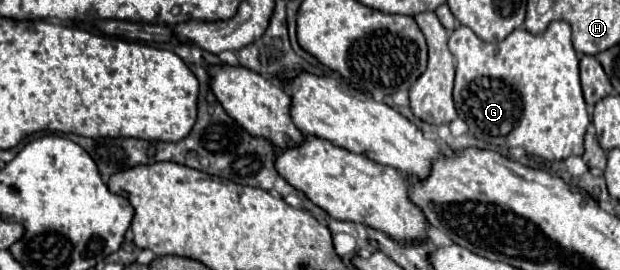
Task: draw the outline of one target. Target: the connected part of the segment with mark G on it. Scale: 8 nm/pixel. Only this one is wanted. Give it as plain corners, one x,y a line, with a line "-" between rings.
552,22
544,34
530,34
526,28
516,28
502,42
484,42
470,28
458,26
448,40
448,48
456,58
454,104
458,116
468,124
470,136
476,140
506,148
518,146
528,154
544,160
566,160
568,156
584,154
584,134
591,123
582,98
578,56
572,46
572,30
566,22

